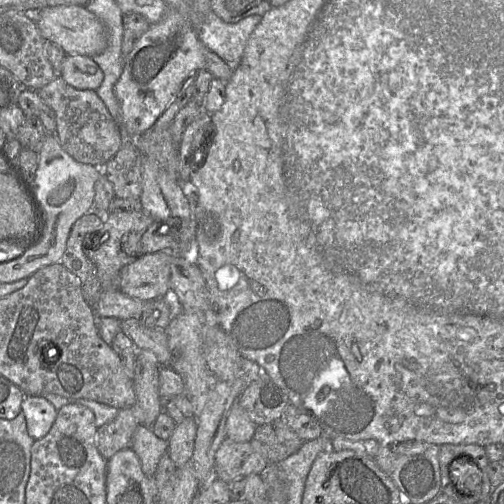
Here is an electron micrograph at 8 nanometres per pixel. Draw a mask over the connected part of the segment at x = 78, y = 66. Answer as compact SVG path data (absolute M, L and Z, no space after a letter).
M66 55L58 74L79 90L96 91L104 78L103 71L92 57L84 55Z

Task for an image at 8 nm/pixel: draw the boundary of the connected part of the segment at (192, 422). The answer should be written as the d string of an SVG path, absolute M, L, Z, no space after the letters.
M192 416L176 424L168 441L168 454L176 468L190 462L197 433L197 418Z

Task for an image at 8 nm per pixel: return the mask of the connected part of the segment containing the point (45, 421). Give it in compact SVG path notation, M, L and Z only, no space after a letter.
M25 395L21 412L24 413L29 436L37 440L48 433L58 410L43 396Z

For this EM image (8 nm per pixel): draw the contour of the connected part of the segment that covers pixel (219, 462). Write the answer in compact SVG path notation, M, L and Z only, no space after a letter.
M225 438L216 452L214 462L214 477L229 483L233 480L241 480L252 474L261 474L267 466L265 458L254 449L251 442L235 442Z

